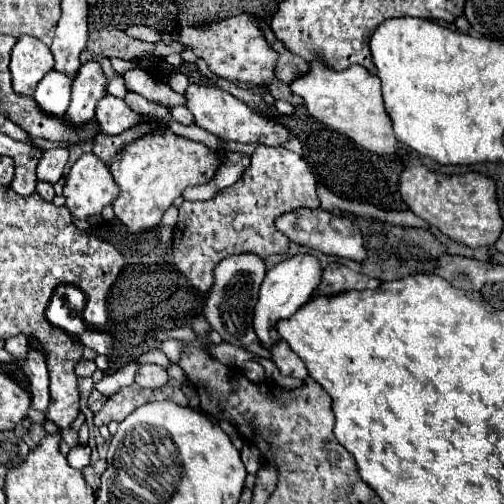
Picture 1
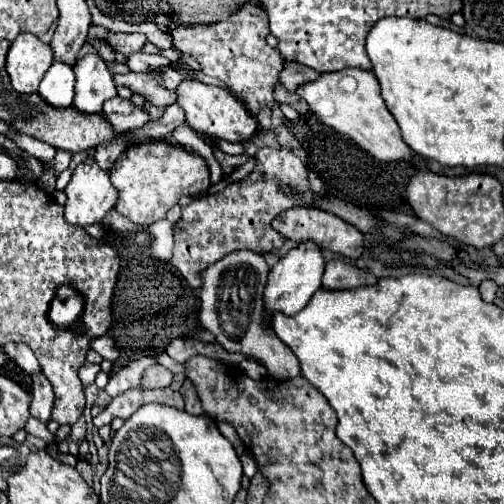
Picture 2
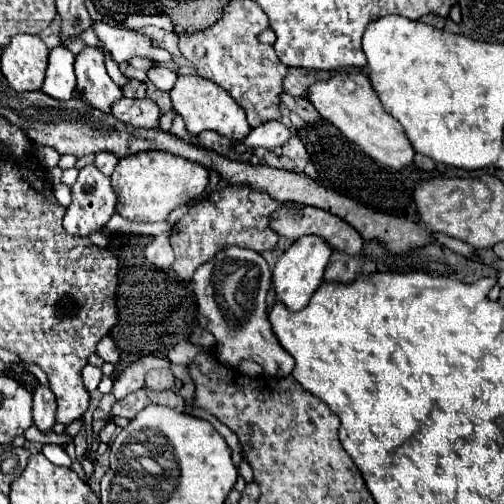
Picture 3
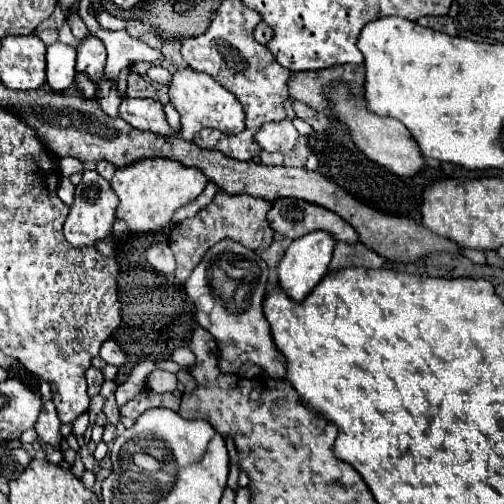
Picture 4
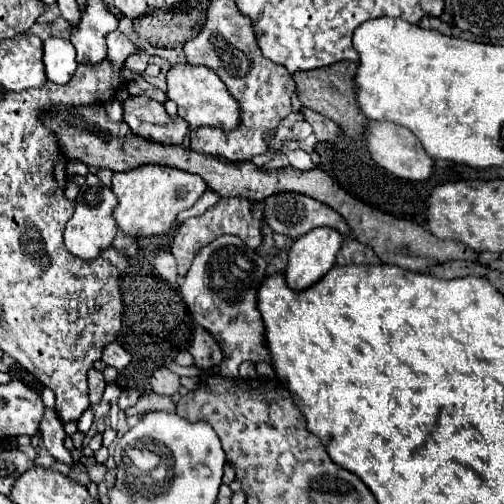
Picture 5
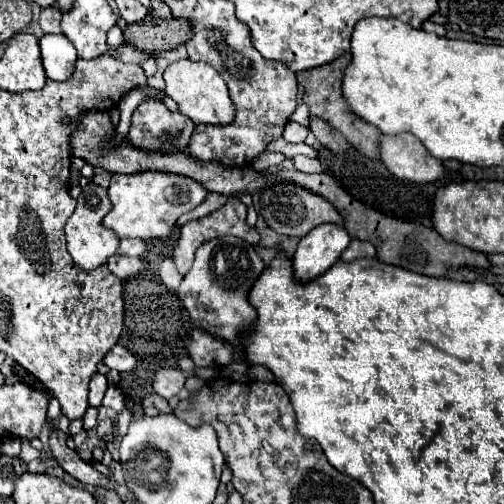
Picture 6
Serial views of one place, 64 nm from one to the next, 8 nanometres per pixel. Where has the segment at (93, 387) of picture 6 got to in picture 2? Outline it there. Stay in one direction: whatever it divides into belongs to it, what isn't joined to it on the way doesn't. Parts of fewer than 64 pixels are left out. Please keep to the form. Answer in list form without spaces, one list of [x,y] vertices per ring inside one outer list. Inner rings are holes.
[[[86,362],[86,364],[80,368],[80,374],[78,374],[78,376],[80,376],[80,380],[82,380],[84,386],[90,386],[90,384],[94,384],[98,372],[100,372],[100,366],[98,366],[98,364]]]

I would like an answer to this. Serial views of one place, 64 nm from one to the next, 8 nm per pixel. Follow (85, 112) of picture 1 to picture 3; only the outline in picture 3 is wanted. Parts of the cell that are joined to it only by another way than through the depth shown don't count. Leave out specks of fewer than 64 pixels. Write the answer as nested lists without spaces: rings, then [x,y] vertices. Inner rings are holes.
[[[86,46],[76,56],[76,78],[78,94],[82,100],[102,112],[110,112],[112,104],[122,98],[120,86],[112,82],[104,66],[104,52],[100,48]]]

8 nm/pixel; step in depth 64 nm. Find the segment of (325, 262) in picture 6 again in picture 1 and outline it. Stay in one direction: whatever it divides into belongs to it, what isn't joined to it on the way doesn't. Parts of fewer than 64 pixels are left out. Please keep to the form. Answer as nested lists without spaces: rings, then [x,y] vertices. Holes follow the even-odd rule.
[[[294,254],[286,260],[282,260],[280,264],[272,266],[266,272],[266,278],[260,286],[258,304],[254,310],[254,330],[260,338],[260,342],[270,344],[270,342],[280,340],[280,336],[276,332],[276,322],[282,318],[294,316],[296,310],[302,308],[312,298],[320,280],[322,280],[322,266],[320,266],[320,260],[312,254]]]

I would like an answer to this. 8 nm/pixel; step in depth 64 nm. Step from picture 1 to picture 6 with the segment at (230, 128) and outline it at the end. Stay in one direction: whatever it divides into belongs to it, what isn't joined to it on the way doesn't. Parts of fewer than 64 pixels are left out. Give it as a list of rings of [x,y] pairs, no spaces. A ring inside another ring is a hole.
[[[178,60],[164,70],[166,80],[166,94],[178,104],[178,110],[192,118],[194,124],[228,124],[234,116],[234,106],[228,96],[226,82],[222,76],[208,66],[206,62],[194,60]]]

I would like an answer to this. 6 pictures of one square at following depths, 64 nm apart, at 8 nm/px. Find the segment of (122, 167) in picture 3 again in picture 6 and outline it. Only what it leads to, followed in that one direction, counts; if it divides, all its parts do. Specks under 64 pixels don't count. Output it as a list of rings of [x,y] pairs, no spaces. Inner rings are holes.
[[[138,172],[138,174],[112,174],[110,186],[108,186],[108,198],[112,202],[110,212],[104,218],[104,228],[116,232],[118,238],[166,238],[176,224],[178,216],[184,212],[194,210],[198,204],[202,204],[208,196],[208,190],[200,186],[198,182],[192,182],[186,176],[176,176],[176,174],[164,174],[164,172]]]

